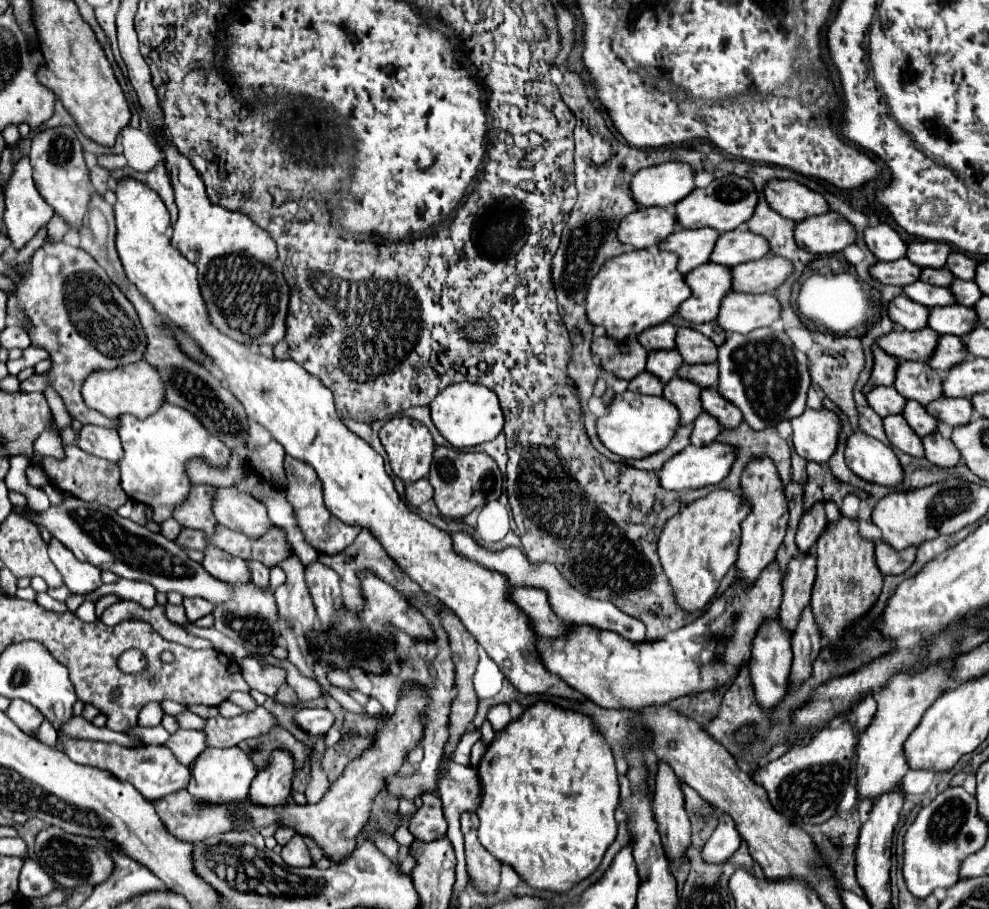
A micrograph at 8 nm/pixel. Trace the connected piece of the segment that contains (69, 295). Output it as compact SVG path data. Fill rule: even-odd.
M46 242L34 254L32 270L24 274L22 284L16 286L16 296L10 296L10 304L12 310L8 310L8 314L16 316L20 326L26 326L24 318L32 320L32 328L28 328L32 346L46 348L52 360L52 368L48 372L30 376L20 384L20 390L44 392L44 388L52 384L62 396L72 418L78 418L82 424L114 428L114 420L86 408L80 388L82 380L86 380L94 370L110 370L142 360L146 336L130 300L114 286L88 252L64 242Z

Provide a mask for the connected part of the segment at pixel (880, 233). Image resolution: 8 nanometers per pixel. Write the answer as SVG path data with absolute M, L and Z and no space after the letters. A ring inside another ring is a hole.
M880 222L878 226L866 226L864 242L880 262L890 262L906 256L906 244L898 236L898 232L884 222Z

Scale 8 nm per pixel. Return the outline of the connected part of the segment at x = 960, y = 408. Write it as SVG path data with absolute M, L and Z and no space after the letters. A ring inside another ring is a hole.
M938 398L926 406L928 414L950 426L962 426L972 418L972 404L966 398Z

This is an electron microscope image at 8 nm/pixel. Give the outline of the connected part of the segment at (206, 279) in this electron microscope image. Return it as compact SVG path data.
M162 144L162 150L166 152L166 160L170 164L170 180L178 204L178 220L174 224L174 236L172 246L176 246L196 268L198 268L198 280L202 298L206 302L208 314L216 328L220 332L226 332L230 338L242 342L242 344L278 344L286 334L286 314L288 314L288 302L290 302L290 286L284 280L282 272L274 268L276 244L268 236L266 230L262 230L258 224L250 220L250 216L242 212L232 212L222 206L216 206L208 200L204 192L204 184L200 176L194 172L192 164L172 146L166 150L166 144Z

